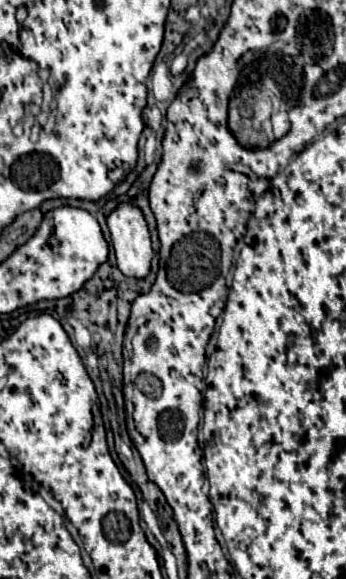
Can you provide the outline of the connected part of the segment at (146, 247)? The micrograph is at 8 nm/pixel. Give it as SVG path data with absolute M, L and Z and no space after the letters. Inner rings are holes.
M119 204L107 218L117 268L129 278L145 278L151 270L151 240L141 210L133 204Z

